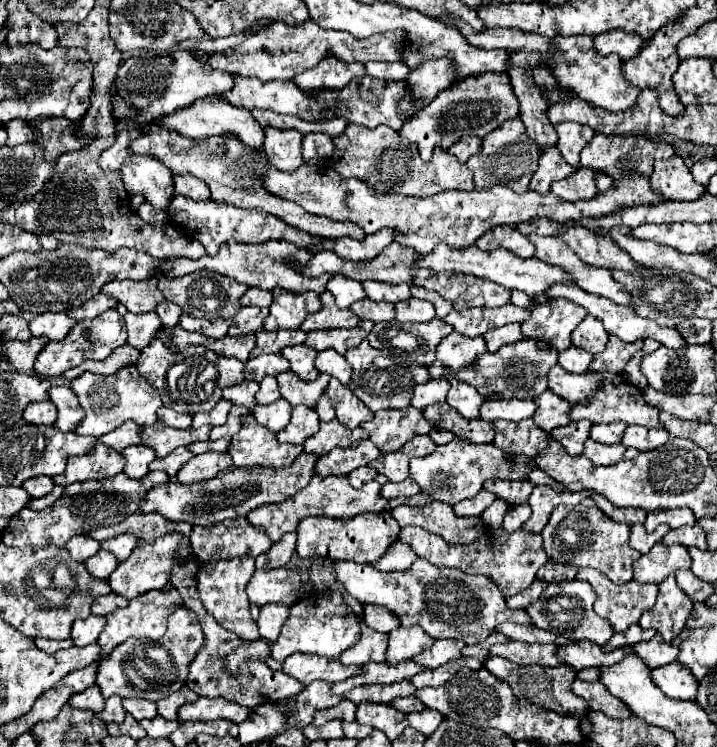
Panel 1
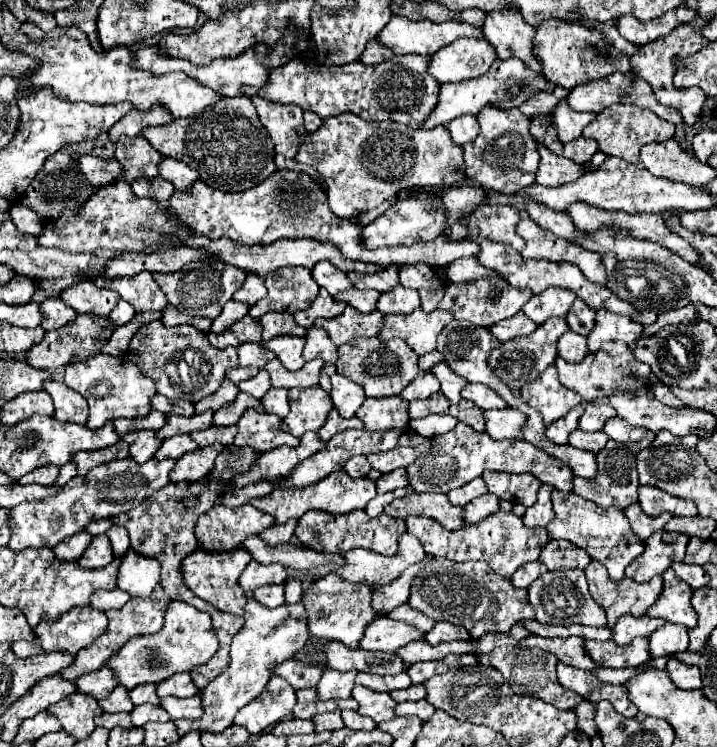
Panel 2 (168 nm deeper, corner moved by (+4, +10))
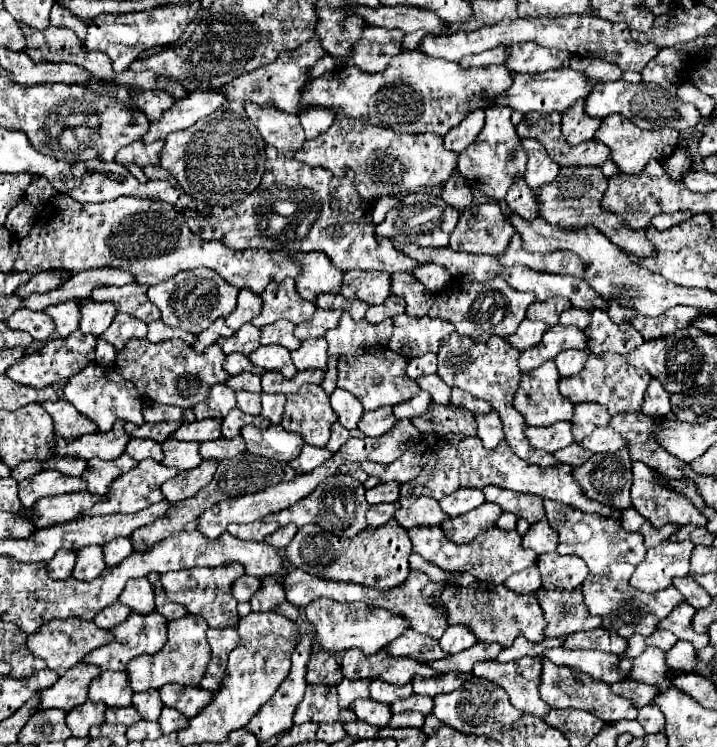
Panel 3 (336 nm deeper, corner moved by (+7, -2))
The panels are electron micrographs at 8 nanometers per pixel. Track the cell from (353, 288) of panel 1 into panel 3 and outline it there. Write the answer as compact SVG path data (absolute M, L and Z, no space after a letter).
M295 252L293 260L301 268L301 274L295 278L295 288L301 298L313 302L321 292L337 294L341 290L343 272L337 270L323 252Z

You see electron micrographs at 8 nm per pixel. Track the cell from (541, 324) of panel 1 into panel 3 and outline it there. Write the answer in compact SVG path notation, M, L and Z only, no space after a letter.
M549 298L545 302L533 302L529 306L529 310L527 310L527 318L529 320L541 320L541 322L545 322L549 326L555 326L555 324L559 324L559 314L563 310L567 310L567 308L571 308L569 300Z

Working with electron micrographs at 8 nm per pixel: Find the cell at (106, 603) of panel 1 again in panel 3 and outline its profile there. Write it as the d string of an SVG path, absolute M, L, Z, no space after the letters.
M115 602L115 604L103 608L103 610L93 618L93 622L95 622L99 628L111 630L113 626L121 624L129 614L131 614L131 608L127 608L127 606L121 604L121 602Z

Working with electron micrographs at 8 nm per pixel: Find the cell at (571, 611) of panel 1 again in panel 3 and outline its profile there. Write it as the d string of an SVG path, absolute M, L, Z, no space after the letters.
M541 588L537 594L547 620L545 636L569 636L601 626L601 616L589 614L583 602L583 592L579 588L565 592Z

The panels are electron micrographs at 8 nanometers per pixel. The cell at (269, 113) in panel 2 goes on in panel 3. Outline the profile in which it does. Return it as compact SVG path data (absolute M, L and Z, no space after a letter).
M245 102L247 118L257 126L263 140L271 146L275 146L279 156L295 158L297 150L301 150L301 144L305 142L305 132L299 124L299 116L285 114L273 104L253 104Z

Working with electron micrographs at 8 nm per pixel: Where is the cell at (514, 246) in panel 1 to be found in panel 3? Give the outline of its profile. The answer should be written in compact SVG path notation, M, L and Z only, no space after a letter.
M481 204L461 210L459 224L453 230L449 248L499 256L505 252L513 234L513 226L507 222L497 204Z

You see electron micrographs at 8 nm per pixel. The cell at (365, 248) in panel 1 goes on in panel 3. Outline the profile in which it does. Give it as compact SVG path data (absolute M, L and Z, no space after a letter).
M415 192L401 198L401 202L391 208L381 224L375 226L375 232L379 238L395 238L401 232L401 242L415 242L417 246L433 246L443 248L449 244L449 236L453 228L457 226L459 212L445 204L439 196L427 194L427 192Z

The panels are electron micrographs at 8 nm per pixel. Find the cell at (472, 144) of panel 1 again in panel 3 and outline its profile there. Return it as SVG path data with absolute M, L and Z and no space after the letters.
M483 110L471 112L465 120L461 120L461 124L457 128L451 128L445 134L445 138L443 138L445 148L447 150L453 150L457 154L463 152L479 136L479 132L483 128L483 122L485 122L485 112Z

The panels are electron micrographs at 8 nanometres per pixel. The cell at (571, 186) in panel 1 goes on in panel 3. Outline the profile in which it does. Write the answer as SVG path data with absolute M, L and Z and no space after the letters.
M521 138L521 144L527 152L527 168L525 168L525 176L523 176L525 182L531 188L539 188L543 184L553 182L559 172L559 164L553 158L549 158L543 144L533 138Z

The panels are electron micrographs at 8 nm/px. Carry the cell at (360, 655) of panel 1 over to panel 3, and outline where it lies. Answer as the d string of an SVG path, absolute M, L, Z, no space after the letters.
M415 630L405 632L405 636L399 636L397 640L393 640L393 644L385 646L385 650L393 652L393 656L413 656L421 662L433 662L449 656L445 650L441 650L437 640L423 636Z

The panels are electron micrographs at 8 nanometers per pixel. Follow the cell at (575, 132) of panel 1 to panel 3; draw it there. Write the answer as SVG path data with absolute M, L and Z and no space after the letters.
M579 100L573 108L569 108L563 114L561 130L565 140L569 144L581 144L585 140L591 140L601 124L601 118L591 118L585 114L585 100Z

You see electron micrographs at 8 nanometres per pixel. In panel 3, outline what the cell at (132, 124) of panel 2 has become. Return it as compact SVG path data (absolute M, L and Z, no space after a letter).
M221 90L189 92L183 100L173 104L173 108L169 108L169 112L161 116L161 120L151 122L151 128L143 140L149 140L149 142L165 140L167 134L185 130L193 126L197 120L213 114L215 110L221 108L223 102L225 102L225 94Z

